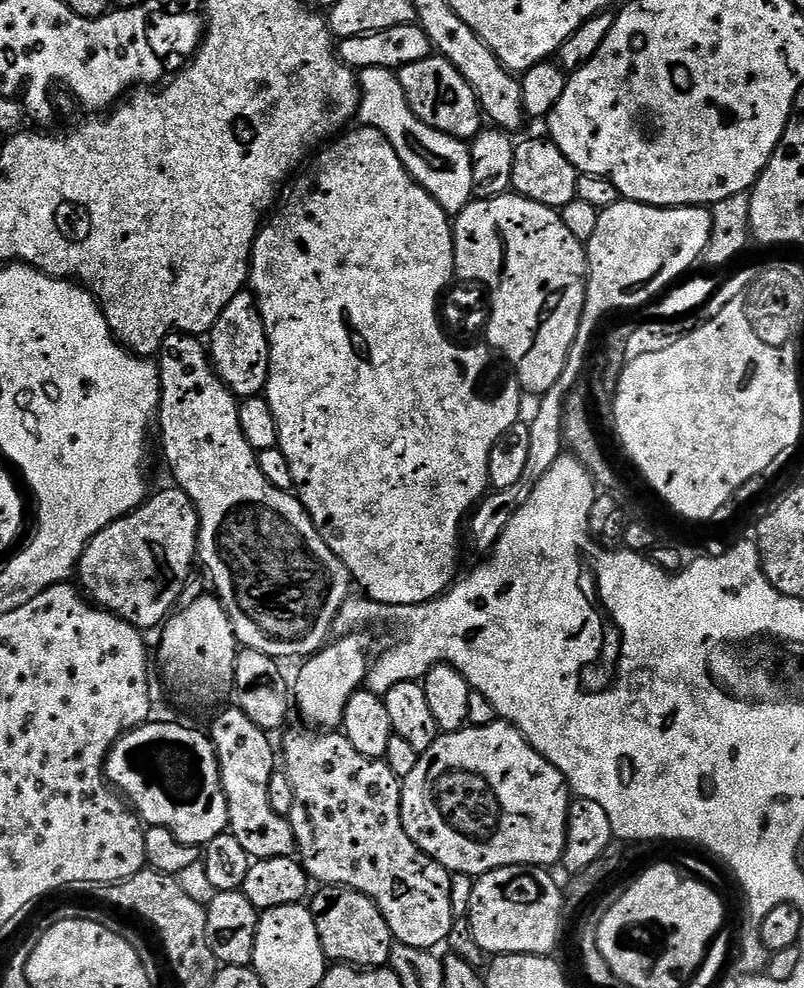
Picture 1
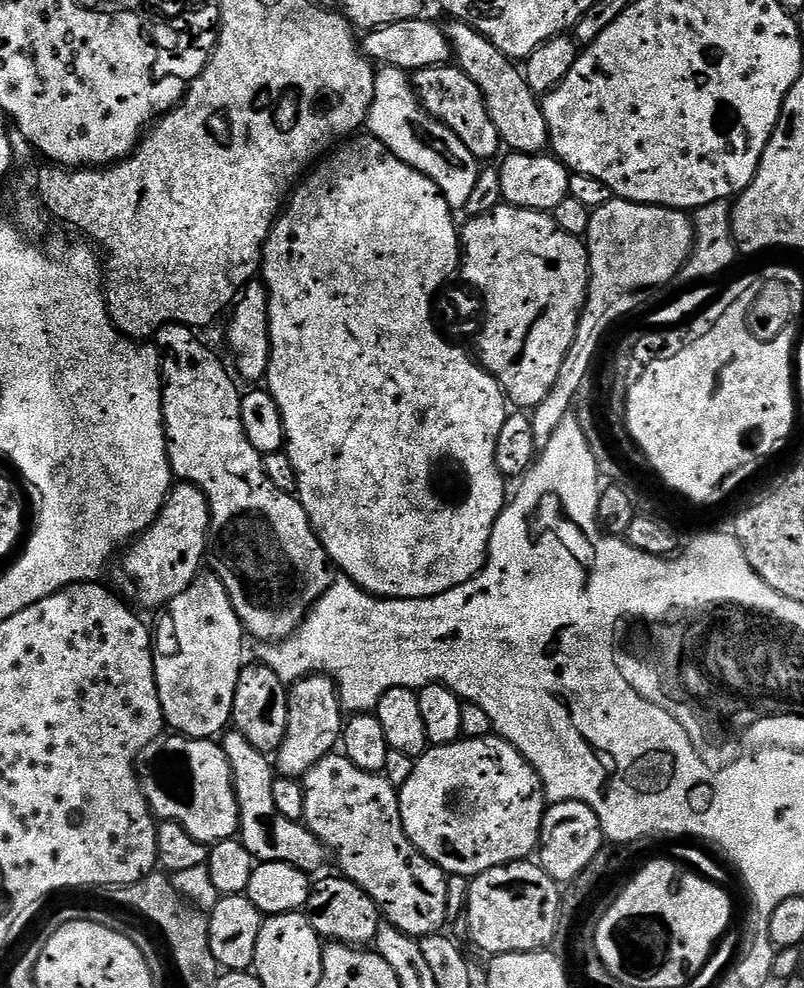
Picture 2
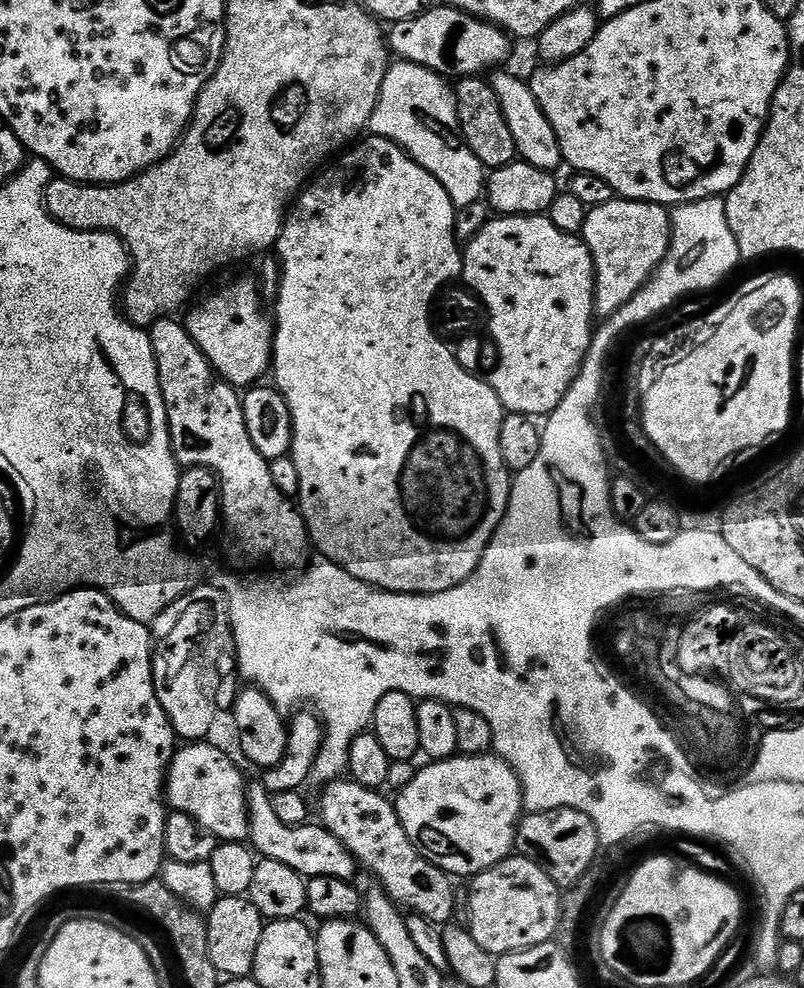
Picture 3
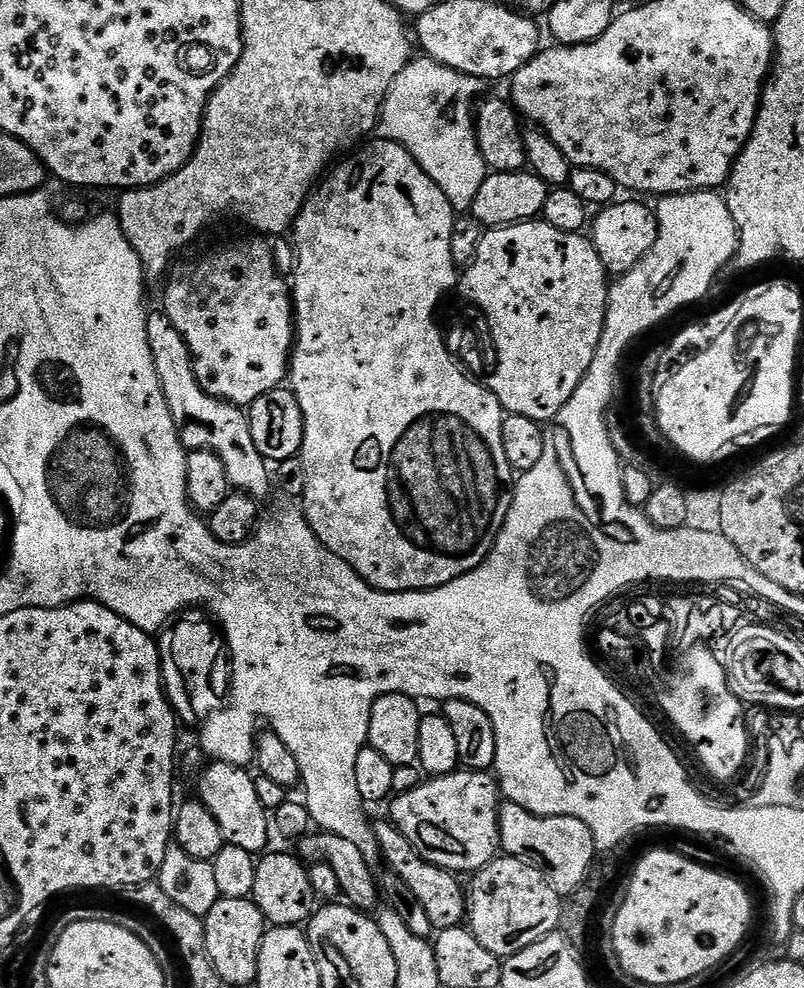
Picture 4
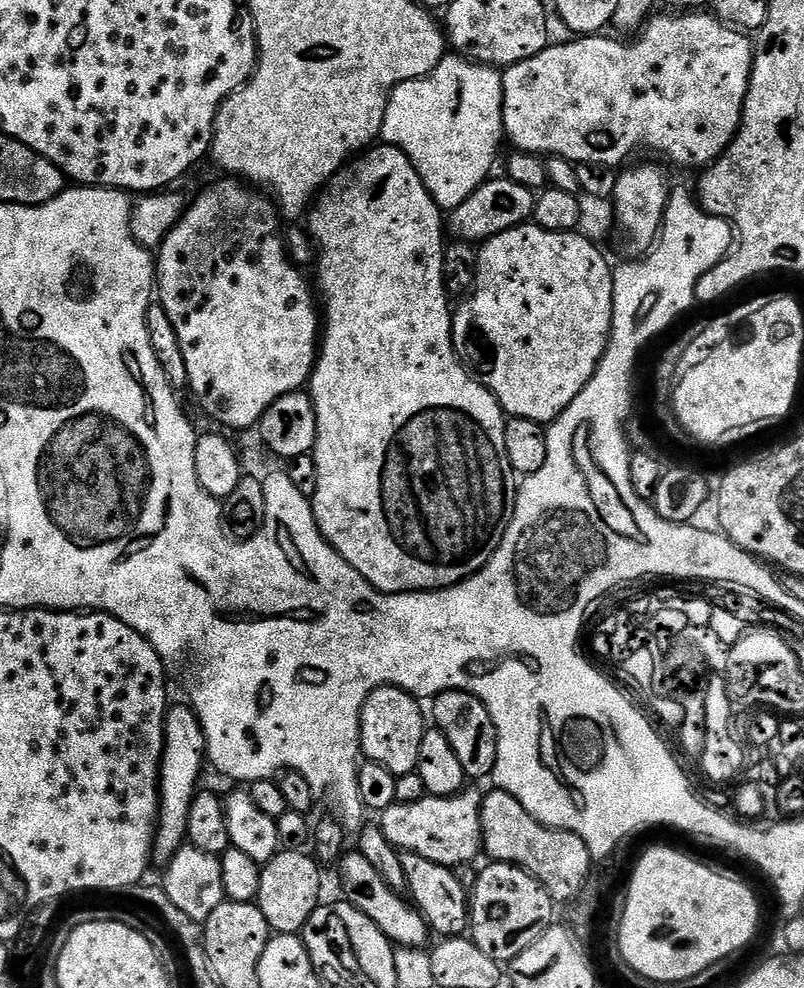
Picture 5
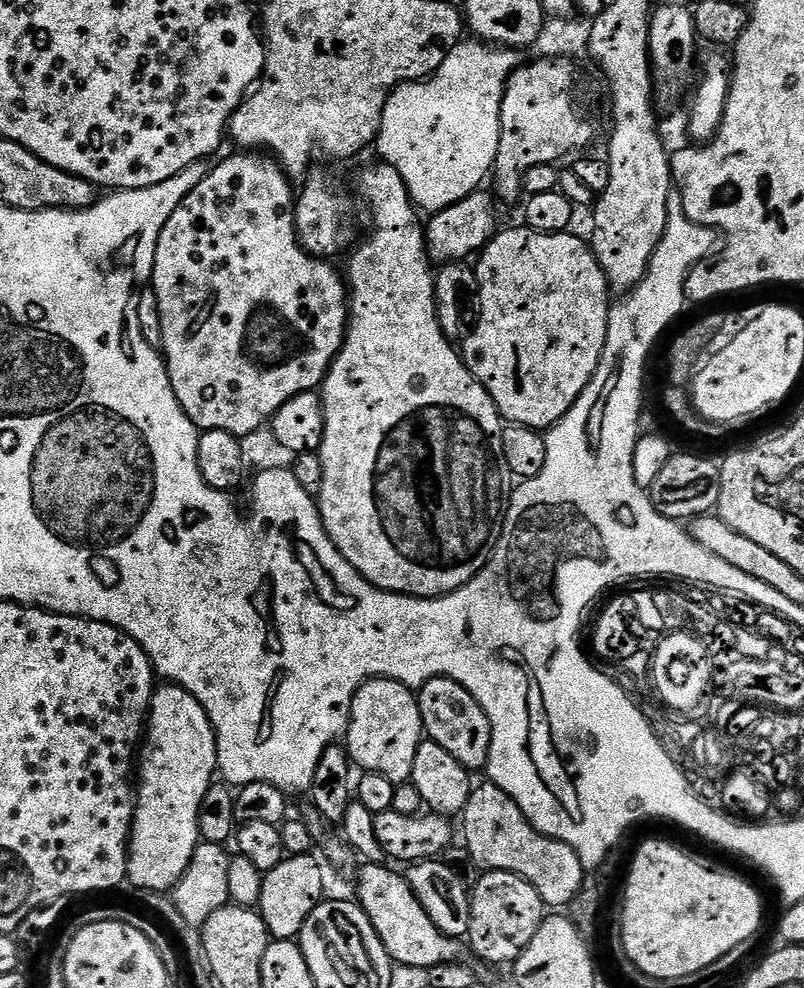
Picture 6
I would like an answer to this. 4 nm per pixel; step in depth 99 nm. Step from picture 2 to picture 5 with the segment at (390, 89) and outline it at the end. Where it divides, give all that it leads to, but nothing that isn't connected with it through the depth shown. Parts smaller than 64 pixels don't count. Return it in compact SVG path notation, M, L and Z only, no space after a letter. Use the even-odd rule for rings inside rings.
M445 55L436 69L428 76L410 82L402 82L390 94L386 106L386 118L380 131L383 143L402 150L406 158L418 170L430 198L442 210L462 206L474 190L484 185L493 175L492 163L504 135L504 77L497 69L486 64L473 64L462 56Z

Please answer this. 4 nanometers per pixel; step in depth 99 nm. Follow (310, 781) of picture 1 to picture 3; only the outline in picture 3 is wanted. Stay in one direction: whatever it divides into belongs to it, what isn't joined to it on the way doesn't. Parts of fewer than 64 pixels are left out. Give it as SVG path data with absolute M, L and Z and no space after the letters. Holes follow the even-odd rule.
M341 778L331 785L332 788L324 796L324 801L320 804L319 823L327 828L357 862L361 869L376 875L375 879L386 890L388 897L400 905L401 909L417 916L425 916L437 926L444 926L453 919L452 911L456 908L456 896L452 893L453 881L447 872L442 871L438 866L434 866L424 857L410 842L406 830L402 830L402 822L396 813L396 805L391 799L387 800L383 791L367 788L351 778Z

